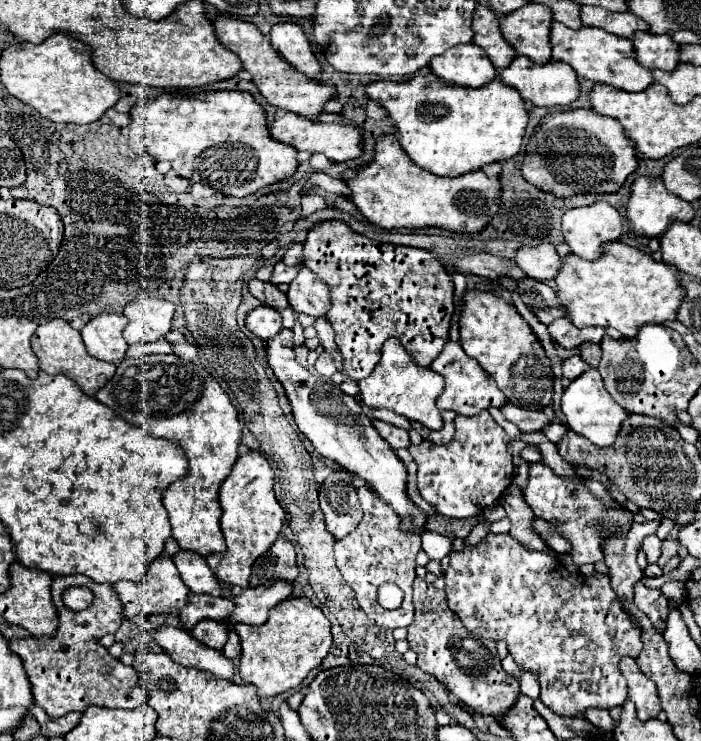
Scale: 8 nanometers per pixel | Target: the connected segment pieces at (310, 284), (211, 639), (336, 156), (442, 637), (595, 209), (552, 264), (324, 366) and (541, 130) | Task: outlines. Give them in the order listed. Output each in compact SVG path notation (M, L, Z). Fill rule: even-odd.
M302 266L298 276L290 282L286 296L296 312L304 312L316 318L326 316L328 312L328 286L320 278L316 278L306 266Z
M200 620L194 628L192 628L192 636L200 642L204 642L206 646L214 648L214 650L222 650L224 644L228 642L228 624L218 622L218 620Z
M286 112L278 118L274 118L268 126L270 130L270 136L278 142L284 142L284 144L290 144L294 146L298 152L322 152L326 158L330 158L332 162L344 162L344 160L352 160L352 158L358 158L362 154L362 134L356 126L344 122L342 116L338 114L328 114L328 112L322 112L316 120L308 120L308 118L302 118L298 114L292 114L292 112Z
M422 578L414 580L414 622L408 626L410 650L418 654L416 666L444 684L458 702L482 716L502 720L520 698L520 682L502 670L496 642L472 636L446 606L444 590Z
M594 202L582 208L570 208L562 216L562 234L570 250L594 260L600 256L600 244L618 240L622 232L622 218L608 202Z
M554 244L522 246L514 252L514 262L530 278L538 280L552 280L552 276L556 276L560 268L560 256L556 254Z
M322 352L322 354L318 356L314 368L316 368L324 378L332 378L332 376L336 374L336 366L334 366L334 362L332 362L332 358L330 358L328 352Z
M554 110L542 118L542 122L536 126L534 136L528 140L526 156L522 164L522 176L544 192L552 192L554 196L568 198L574 194L616 192L624 184L624 180L636 170L636 166L638 166L636 148L624 136L620 122L616 118L600 116L594 110L568 110L568 112Z

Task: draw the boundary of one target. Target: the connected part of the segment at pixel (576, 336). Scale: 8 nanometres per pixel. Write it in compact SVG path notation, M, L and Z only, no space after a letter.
M568 318L552 320L546 328L548 328L552 342L566 350L580 348L584 342L600 342L602 336L606 334L604 328L592 328L592 326L590 328L572 328Z

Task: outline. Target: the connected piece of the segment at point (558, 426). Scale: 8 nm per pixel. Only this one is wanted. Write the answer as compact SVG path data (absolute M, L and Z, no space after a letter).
M554 418L546 428L544 428L544 434L548 436L548 440L552 442L558 442L566 432L566 426L560 422L560 418Z

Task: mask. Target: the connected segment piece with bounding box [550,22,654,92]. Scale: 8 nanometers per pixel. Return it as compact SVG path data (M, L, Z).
M552 22L550 46L552 46L552 60L570 64L578 78L610 84L614 88L630 90L630 92L640 92L654 82L650 70L640 68L640 64L632 60L632 40L614 36L602 28L582 26L578 30L572 30L560 22Z

